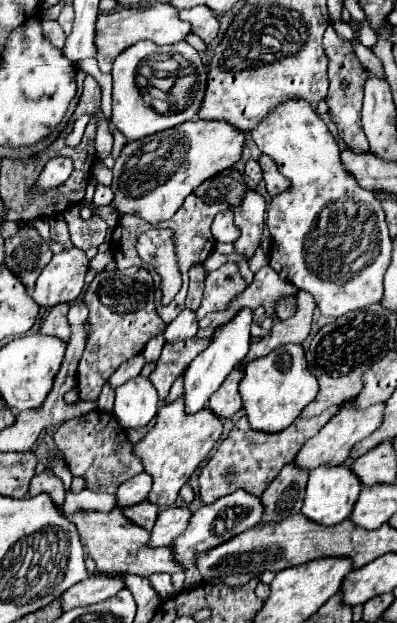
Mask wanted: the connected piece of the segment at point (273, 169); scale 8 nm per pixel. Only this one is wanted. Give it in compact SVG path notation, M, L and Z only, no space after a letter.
M262 155L262 159L260 159L260 167L262 167L262 171L264 171L264 183L266 183L268 195L274 197L274 195L278 195L278 193L290 189L288 179L278 171L276 163L274 163L268 155Z

